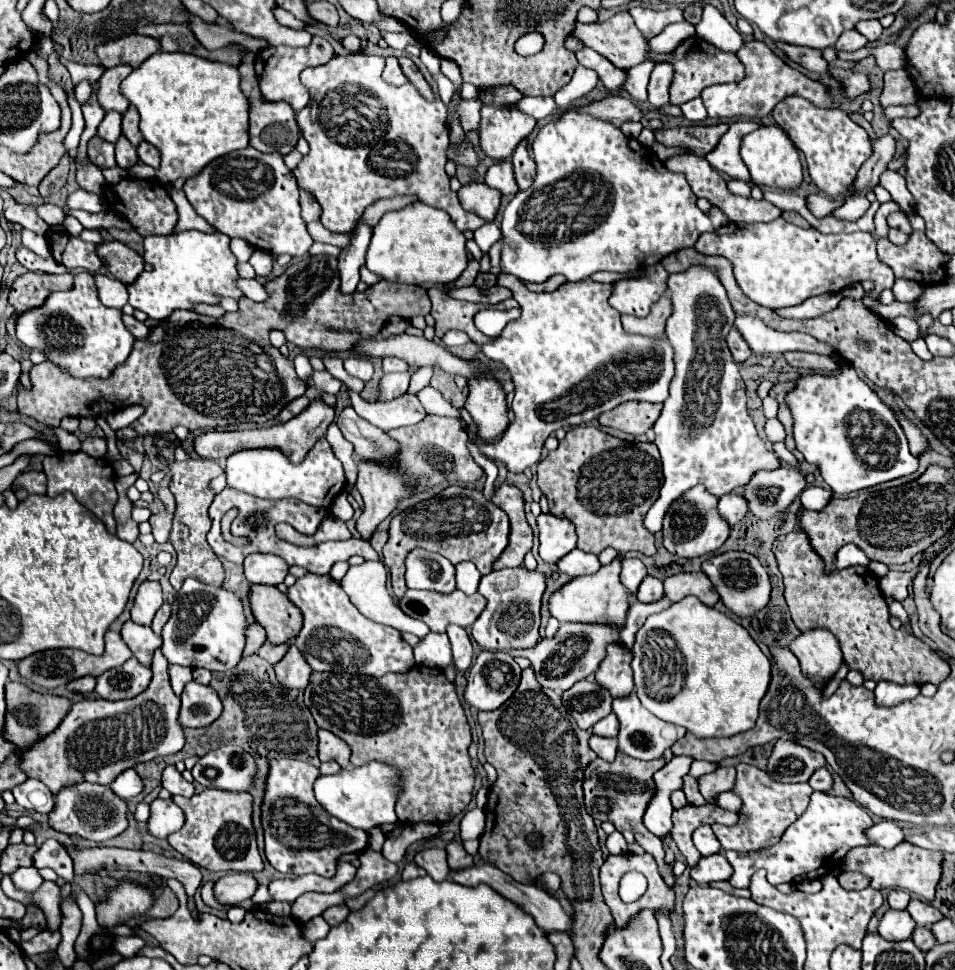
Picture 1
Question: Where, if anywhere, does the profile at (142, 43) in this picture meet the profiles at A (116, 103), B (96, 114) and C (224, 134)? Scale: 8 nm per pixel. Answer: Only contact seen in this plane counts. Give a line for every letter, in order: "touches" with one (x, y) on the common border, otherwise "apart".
A: touches (119, 65)
B: apart
C: touches (146, 59)

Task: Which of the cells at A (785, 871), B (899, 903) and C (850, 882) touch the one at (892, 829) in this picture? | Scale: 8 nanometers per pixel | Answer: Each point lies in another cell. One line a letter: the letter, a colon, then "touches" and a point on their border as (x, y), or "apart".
A: touches (865, 834)
B: apart
C: apart

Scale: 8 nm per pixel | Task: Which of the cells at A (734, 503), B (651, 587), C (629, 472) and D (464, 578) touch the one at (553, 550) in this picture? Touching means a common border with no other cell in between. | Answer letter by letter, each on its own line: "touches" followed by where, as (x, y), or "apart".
A: apart
B: apart
C: touches (571, 522)
D: apart

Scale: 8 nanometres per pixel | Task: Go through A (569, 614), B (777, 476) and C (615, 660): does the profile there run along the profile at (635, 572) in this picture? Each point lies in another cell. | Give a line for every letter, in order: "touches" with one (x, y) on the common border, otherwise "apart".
A: touches (620, 579)
B: apart
C: apart

